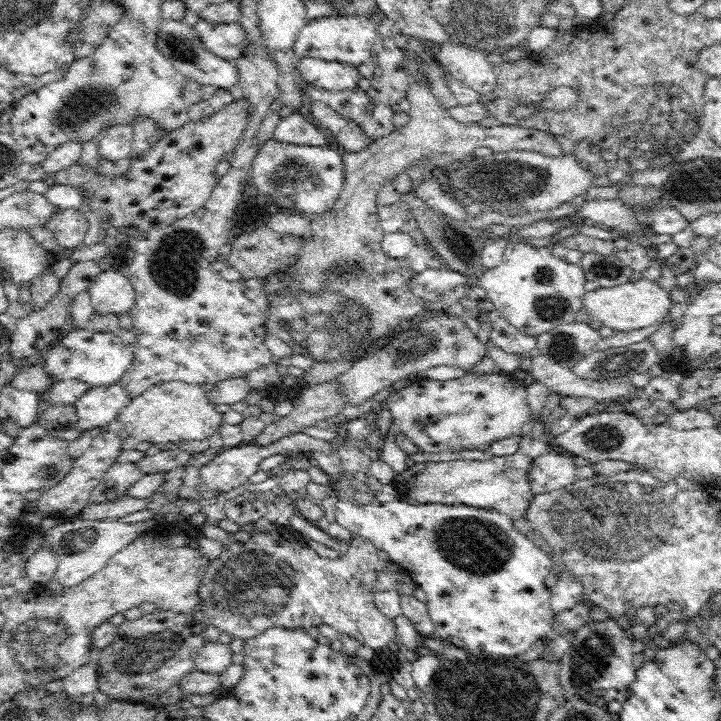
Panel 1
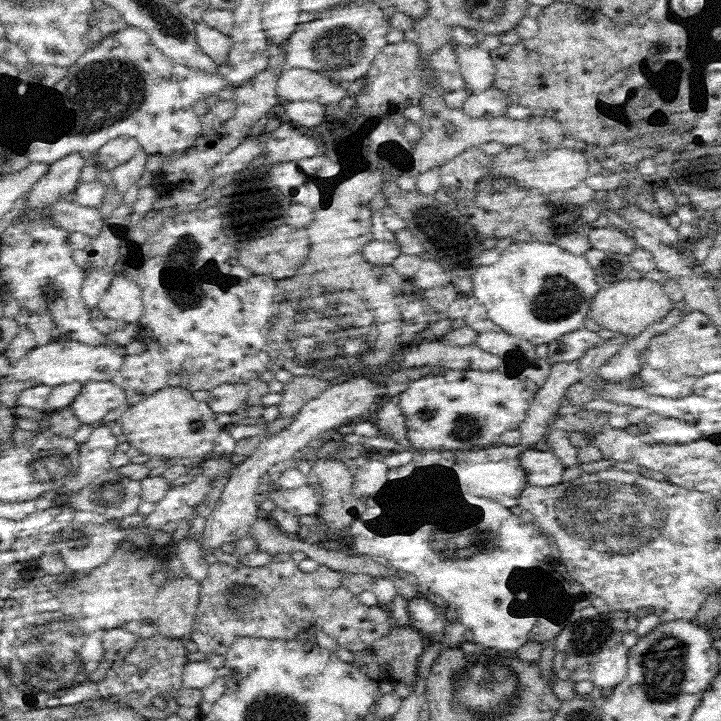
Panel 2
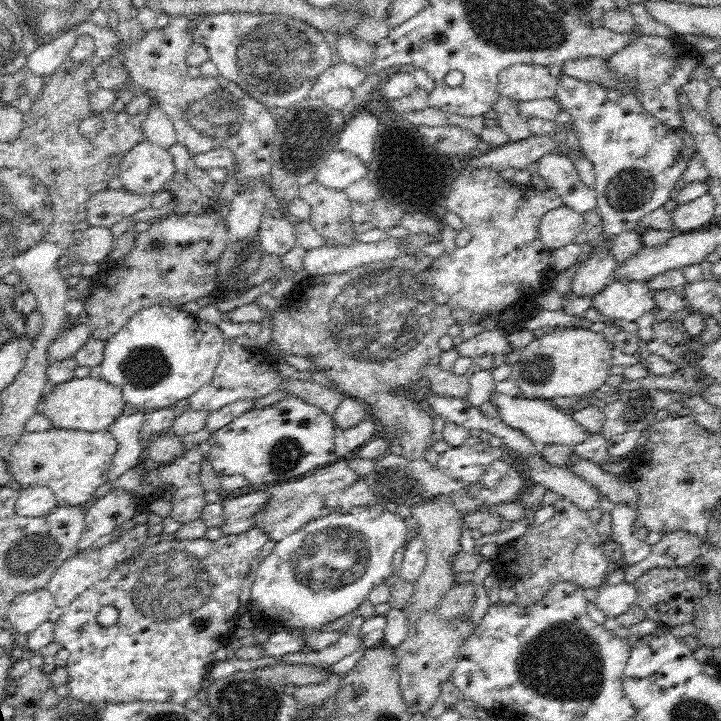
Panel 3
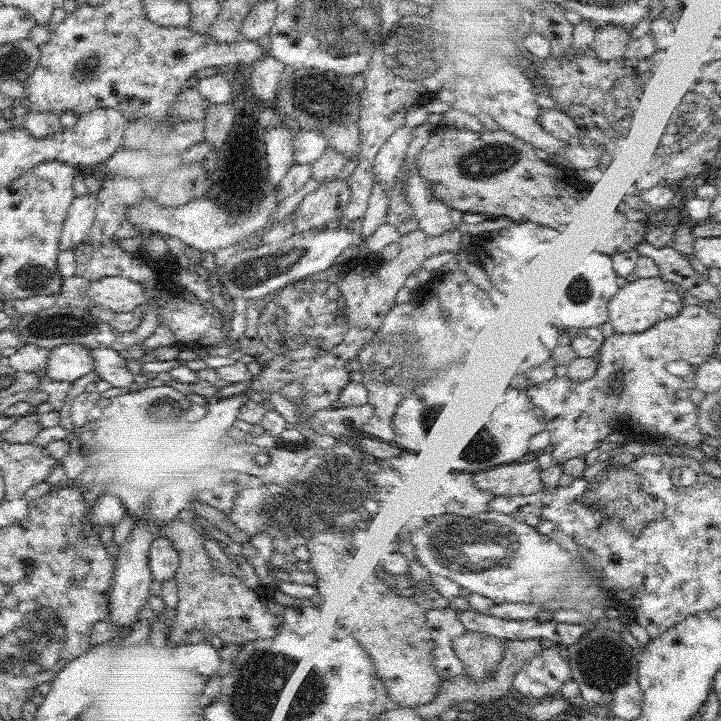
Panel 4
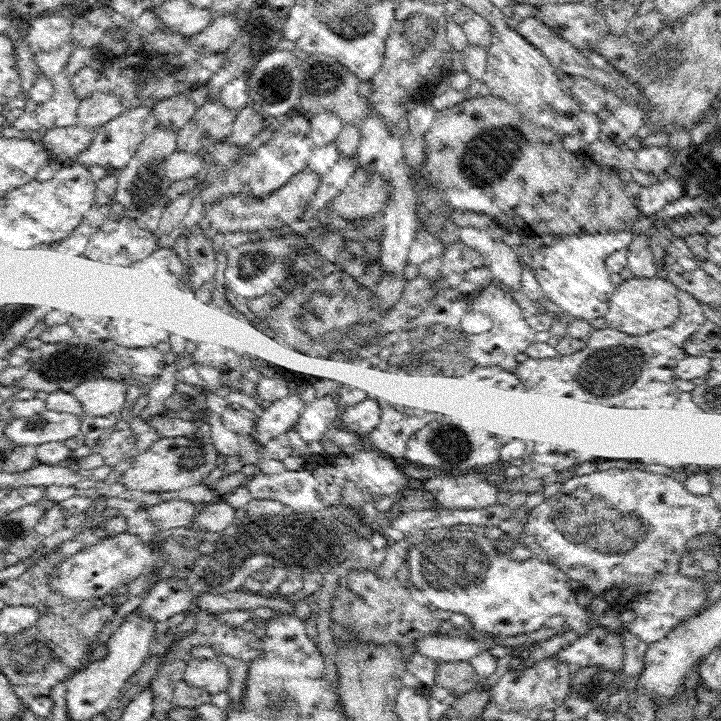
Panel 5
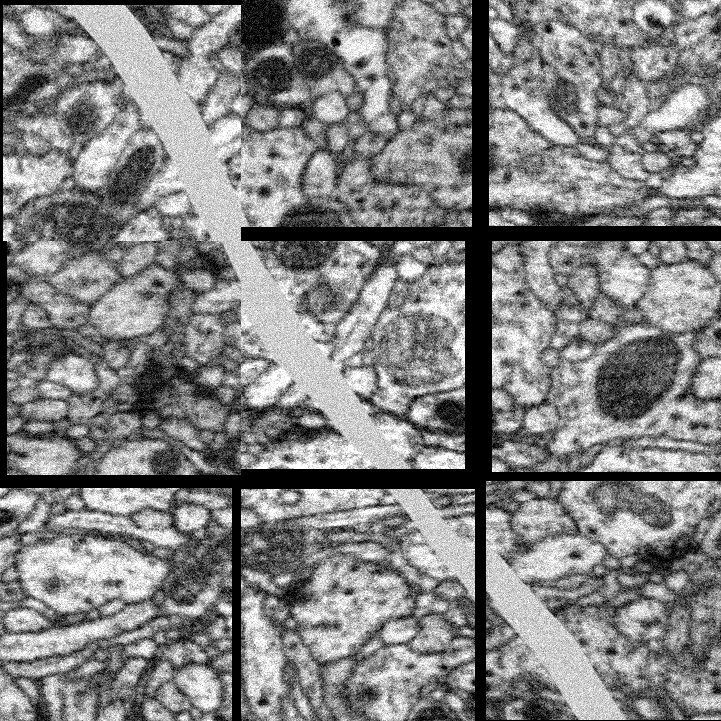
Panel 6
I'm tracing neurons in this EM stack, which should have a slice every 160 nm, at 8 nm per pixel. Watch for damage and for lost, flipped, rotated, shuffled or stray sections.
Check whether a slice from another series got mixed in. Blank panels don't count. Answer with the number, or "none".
none

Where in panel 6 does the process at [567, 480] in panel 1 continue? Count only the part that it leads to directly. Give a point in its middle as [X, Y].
[433, 461]

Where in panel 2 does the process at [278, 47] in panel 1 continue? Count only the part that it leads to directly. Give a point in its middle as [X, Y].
[281, 5]

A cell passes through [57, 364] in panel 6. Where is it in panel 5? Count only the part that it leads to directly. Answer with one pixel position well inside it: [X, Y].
[104, 397]

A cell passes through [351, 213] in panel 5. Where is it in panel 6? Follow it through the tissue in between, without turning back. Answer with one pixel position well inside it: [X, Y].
[460, 157]

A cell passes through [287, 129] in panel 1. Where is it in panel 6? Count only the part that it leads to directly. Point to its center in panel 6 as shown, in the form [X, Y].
[307, 247]

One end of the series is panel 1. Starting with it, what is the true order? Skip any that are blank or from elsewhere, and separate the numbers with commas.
1, 2, 3, 4, 5, 6

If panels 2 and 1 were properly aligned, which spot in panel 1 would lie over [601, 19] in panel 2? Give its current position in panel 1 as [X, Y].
[606, 29]

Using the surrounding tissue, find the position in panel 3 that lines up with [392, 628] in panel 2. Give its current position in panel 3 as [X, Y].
[419, 623]

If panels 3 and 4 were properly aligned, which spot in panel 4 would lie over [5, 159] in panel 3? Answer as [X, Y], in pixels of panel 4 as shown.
[627, 64]

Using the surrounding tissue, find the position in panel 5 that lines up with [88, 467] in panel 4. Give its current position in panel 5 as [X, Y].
[118, 509]

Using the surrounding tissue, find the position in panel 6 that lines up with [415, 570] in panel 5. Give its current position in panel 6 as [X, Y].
[400, 557]

